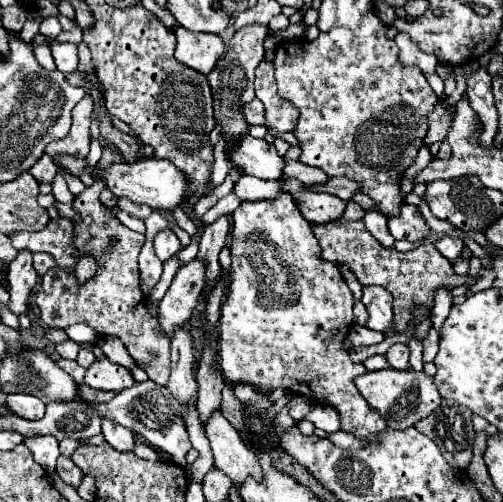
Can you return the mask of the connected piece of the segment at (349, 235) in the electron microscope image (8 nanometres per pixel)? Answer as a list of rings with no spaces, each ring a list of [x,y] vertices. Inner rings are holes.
[[[334,220],[334,222],[326,222],[326,224],[316,224],[314,236],[320,242],[324,260],[328,260],[336,266],[342,266],[342,264],[348,266],[362,286],[378,284],[394,296],[394,326],[400,332],[412,322],[412,310],[416,306],[422,306],[428,310],[434,308],[434,298],[436,298],[438,288],[452,290],[462,284],[472,286],[478,278],[484,276],[482,268],[476,272],[474,280],[472,280],[470,272],[466,272],[464,276],[456,274],[452,268],[452,262],[446,260],[436,250],[434,244],[422,242],[410,252],[398,252],[396,248],[384,248],[382,244],[378,244],[378,240],[374,236],[370,236],[370,232],[366,230],[362,220],[358,220],[358,222]]]

